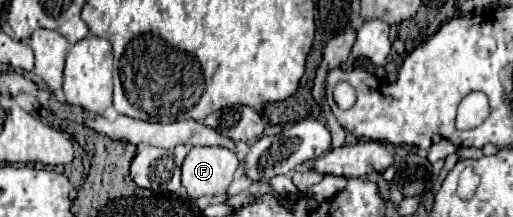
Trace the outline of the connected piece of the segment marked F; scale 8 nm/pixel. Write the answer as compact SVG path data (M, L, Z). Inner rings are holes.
M193 146L183 160L181 182L187 188L191 200L197 200L199 196L205 196L205 194L209 194L209 196L225 194L231 180L233 180L237 166L239 166L239 160L229 148L223 148L223 146Z

